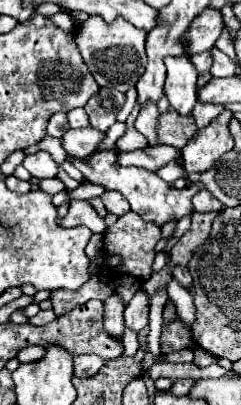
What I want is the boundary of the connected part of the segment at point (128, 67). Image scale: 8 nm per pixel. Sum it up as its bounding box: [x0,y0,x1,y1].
[74,16,146,94]

